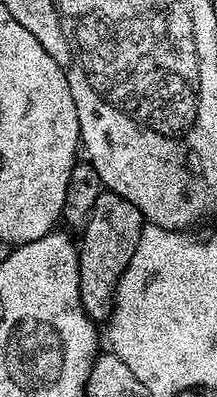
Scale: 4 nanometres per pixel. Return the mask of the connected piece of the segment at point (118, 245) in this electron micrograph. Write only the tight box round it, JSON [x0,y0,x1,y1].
[79,204,144,323]

